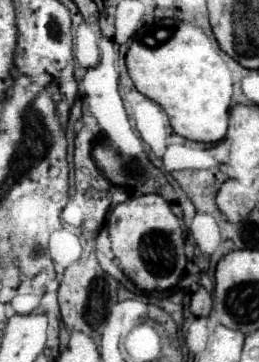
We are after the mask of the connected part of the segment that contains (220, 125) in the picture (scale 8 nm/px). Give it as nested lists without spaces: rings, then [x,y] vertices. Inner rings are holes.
[[[162,19],[154,25],[142,27],[128,49],[128,75],[134,81],[134,87],[146,95],[148,99],[156,101],[170,117],[170,125],[176,135],[182,135],[190,141],[200,143],[216,143],[224,139],[230,115],[230,101],[232,101],[232,73],[222,59],[222,55],[214,49],[212,41],[206,33],[190,23],[176,21],[176,19]]]

